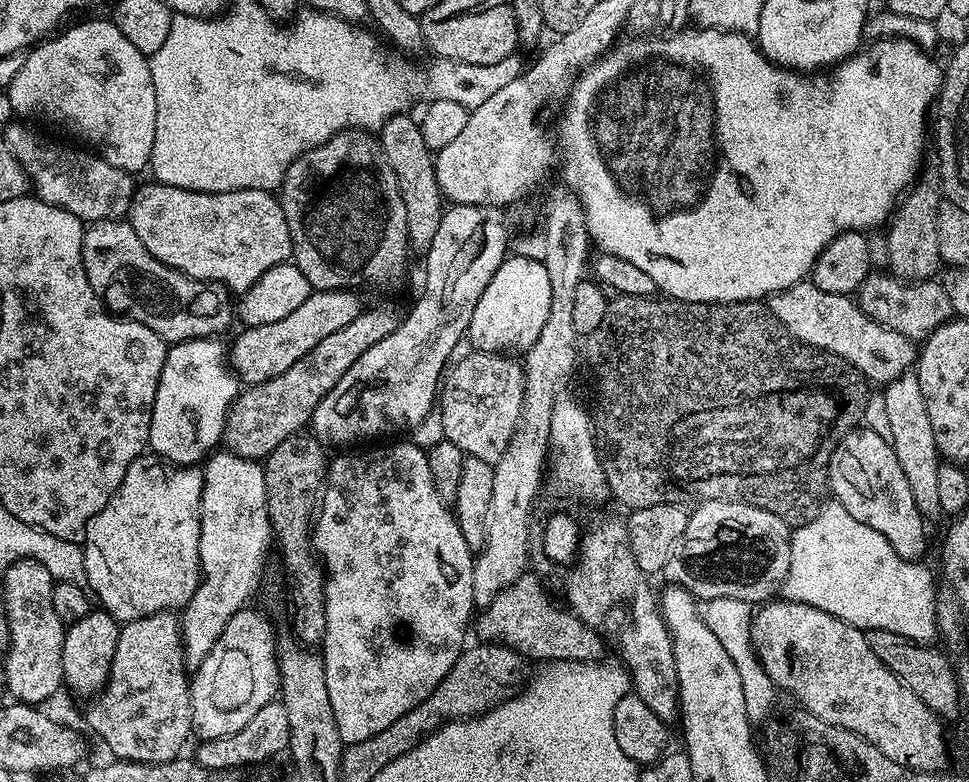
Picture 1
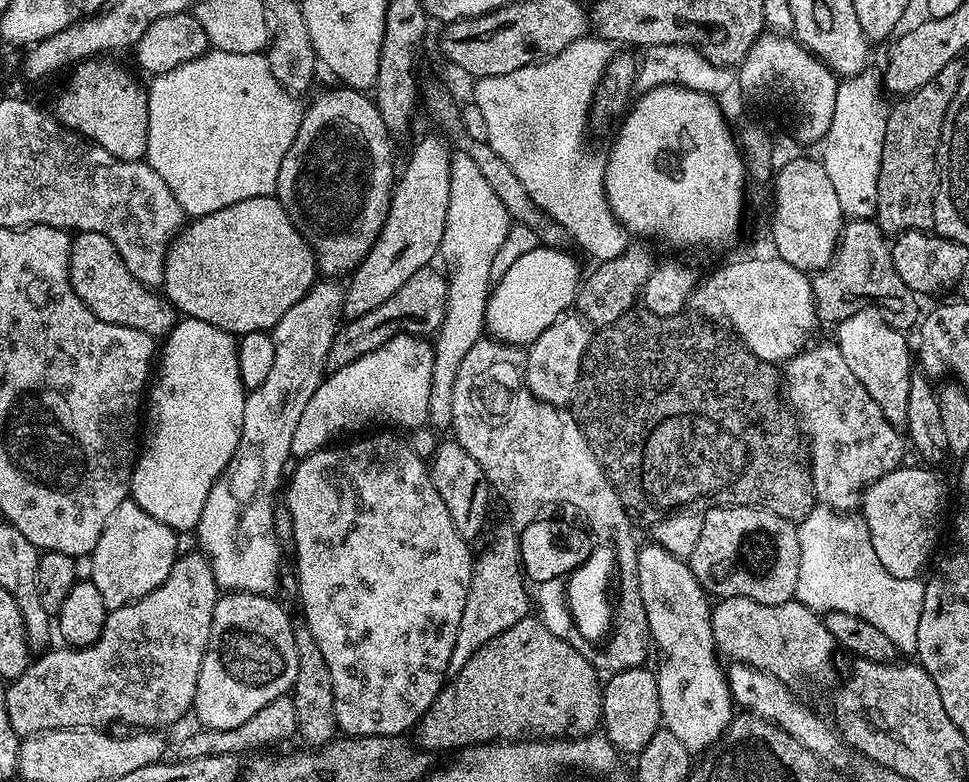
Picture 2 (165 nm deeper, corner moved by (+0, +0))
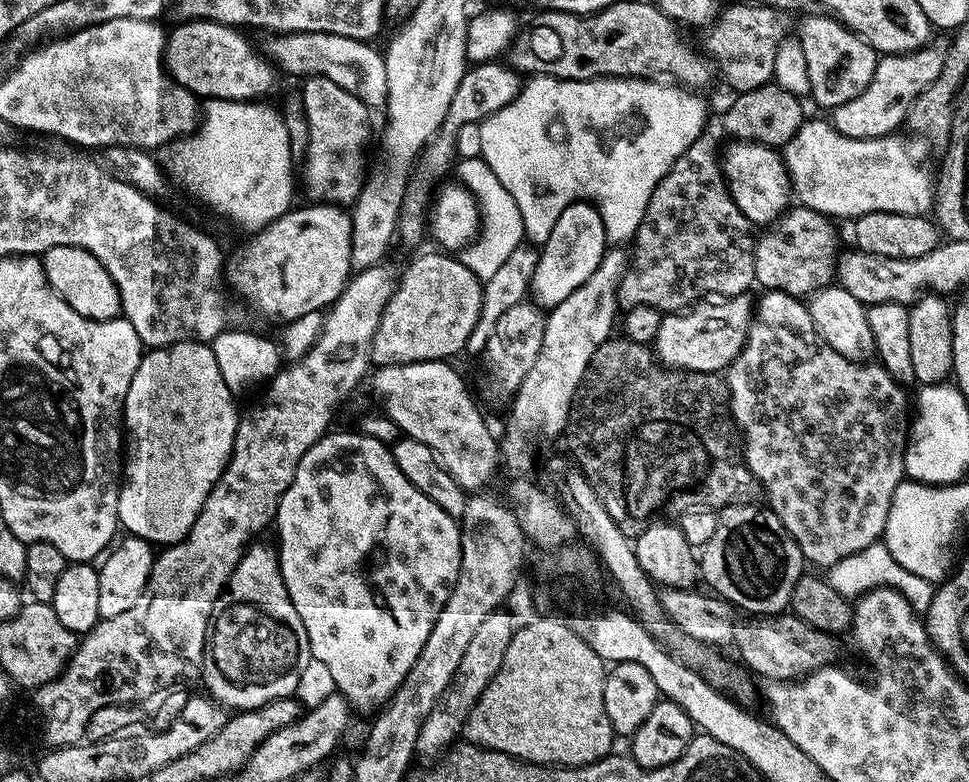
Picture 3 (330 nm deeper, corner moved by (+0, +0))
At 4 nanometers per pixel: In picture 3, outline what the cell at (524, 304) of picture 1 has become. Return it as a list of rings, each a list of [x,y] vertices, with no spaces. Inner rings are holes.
[[[576,200],[562,214],[558,214],[558,222],[554,222],[554,230],[550,230],[550,238],[539,249],[539,258],[534,268],[530,296],[535,303],[545,310],[551,310],[562,302],[562,298],[570,298],[594,270],[602,262],[609,247],[604,223],[600,211],[595,204],[586,200]]]

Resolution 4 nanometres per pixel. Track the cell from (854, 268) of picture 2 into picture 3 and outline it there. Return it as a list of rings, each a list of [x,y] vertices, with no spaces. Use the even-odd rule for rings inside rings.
[[[803,206],[793,207],[784,213],[774,224],[769,224],[764,232],[754,240],[754,274],[756,284],[764,290],[785,292],[797,298],[807,298],[819,288],[827,288],[833,283],[836,274],[838,249],[841,247],[836,232],[832,229],[833,221],[821,212],[815,212]]]

